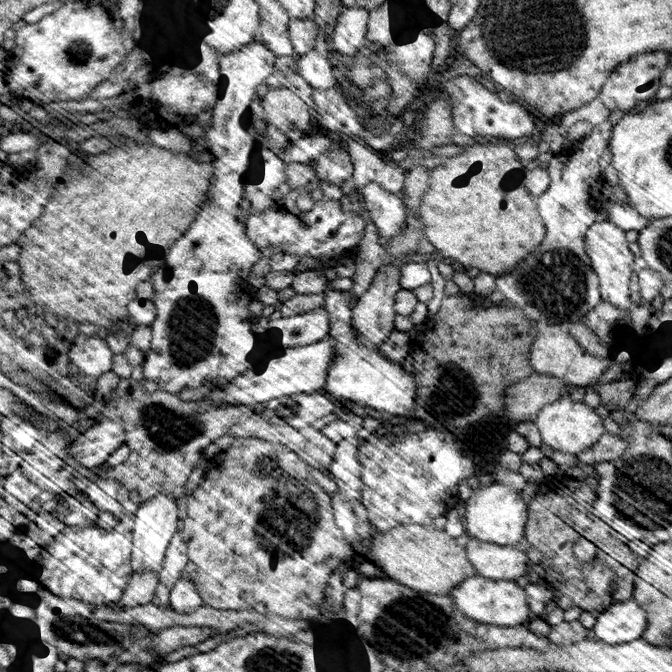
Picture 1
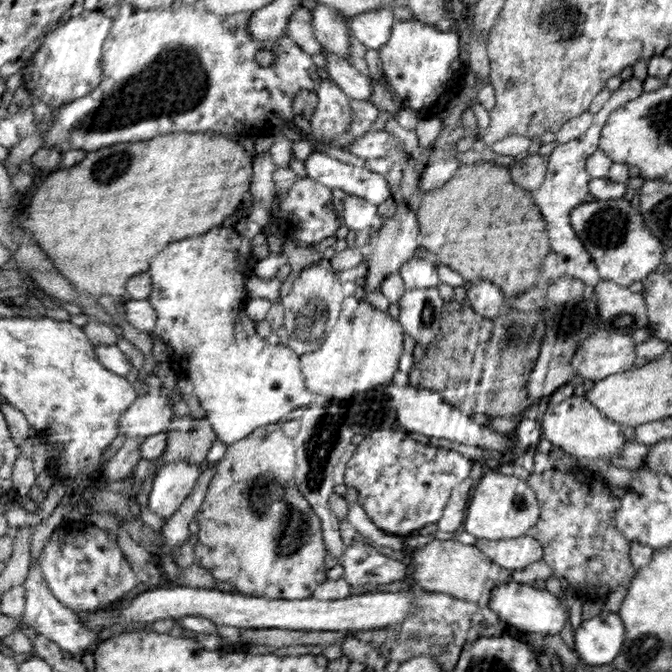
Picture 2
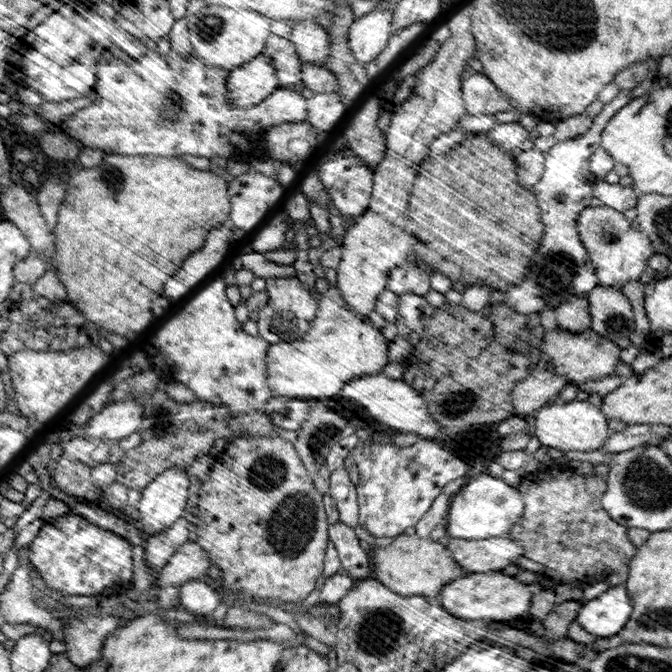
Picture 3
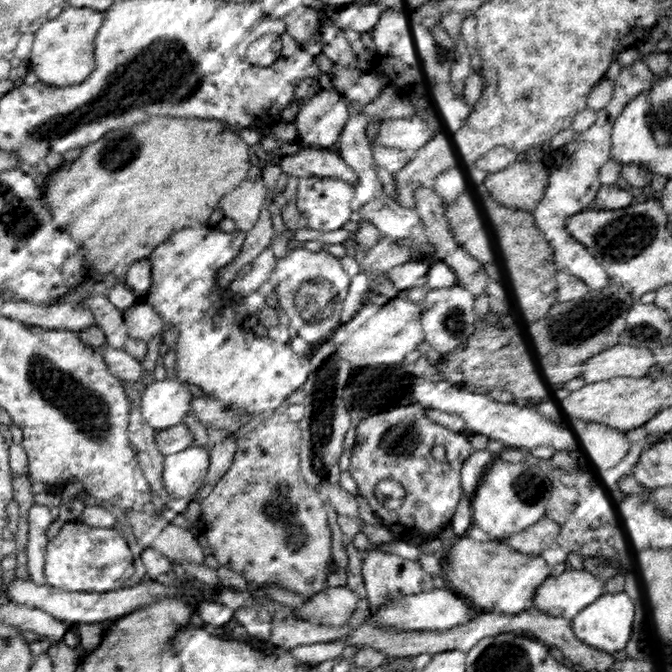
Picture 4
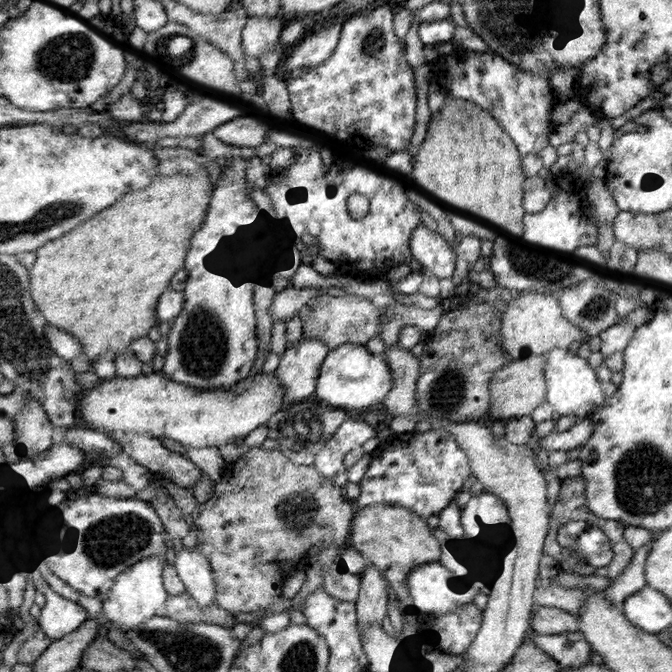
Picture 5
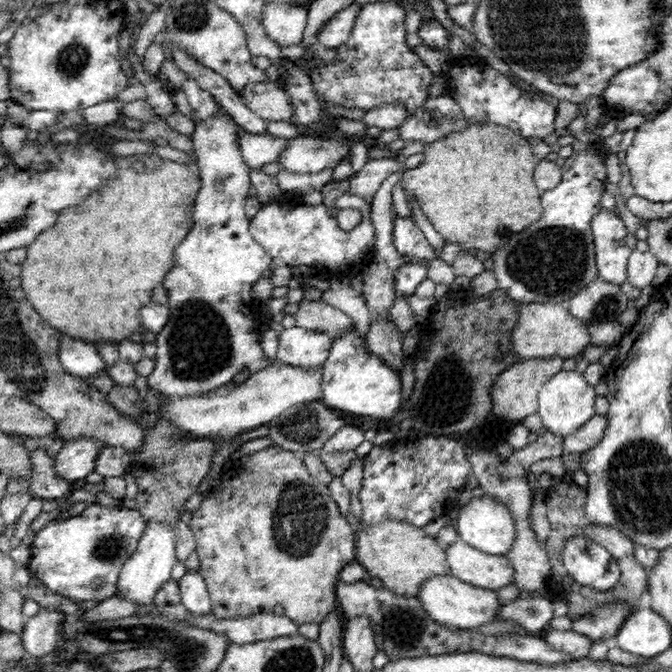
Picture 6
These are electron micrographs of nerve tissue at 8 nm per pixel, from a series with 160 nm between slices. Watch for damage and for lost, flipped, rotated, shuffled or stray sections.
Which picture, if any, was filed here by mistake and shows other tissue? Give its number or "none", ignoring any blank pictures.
none

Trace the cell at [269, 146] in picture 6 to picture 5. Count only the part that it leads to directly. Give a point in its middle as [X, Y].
[251, 131]

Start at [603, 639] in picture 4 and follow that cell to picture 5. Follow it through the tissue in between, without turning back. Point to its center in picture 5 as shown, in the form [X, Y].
[647, 609]

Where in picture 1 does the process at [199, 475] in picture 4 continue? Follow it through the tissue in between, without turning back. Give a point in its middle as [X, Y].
[156, 525]

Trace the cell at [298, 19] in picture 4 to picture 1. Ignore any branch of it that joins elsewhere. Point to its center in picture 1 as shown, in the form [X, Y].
[275, 19]

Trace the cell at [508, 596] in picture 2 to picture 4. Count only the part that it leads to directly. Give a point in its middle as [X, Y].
[568, 595]

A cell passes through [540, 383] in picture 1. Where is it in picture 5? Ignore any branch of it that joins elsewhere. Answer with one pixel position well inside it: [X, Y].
[517, 390]

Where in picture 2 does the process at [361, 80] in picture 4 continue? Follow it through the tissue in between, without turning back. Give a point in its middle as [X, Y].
[357, 86]

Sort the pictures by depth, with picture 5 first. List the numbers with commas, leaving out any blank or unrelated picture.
5, 6, 1, 3, 2, 4

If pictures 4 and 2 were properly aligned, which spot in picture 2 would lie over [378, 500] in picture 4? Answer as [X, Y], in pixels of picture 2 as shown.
[367, 508]

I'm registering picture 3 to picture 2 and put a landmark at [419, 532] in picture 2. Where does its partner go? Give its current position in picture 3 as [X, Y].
[399, 537]

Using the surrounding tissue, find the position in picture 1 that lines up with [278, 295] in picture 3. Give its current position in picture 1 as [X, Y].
[301, 301]

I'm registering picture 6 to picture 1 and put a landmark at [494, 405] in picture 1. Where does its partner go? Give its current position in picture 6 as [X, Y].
[496, 399]

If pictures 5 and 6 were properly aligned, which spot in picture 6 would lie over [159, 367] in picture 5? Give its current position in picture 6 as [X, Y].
[159, 374]

